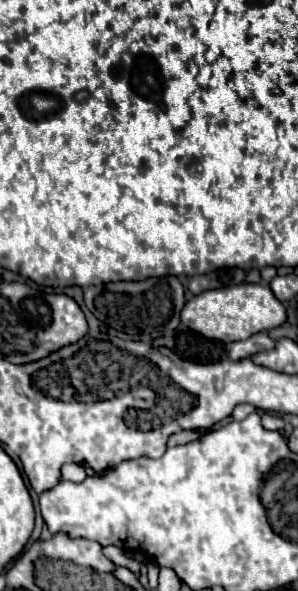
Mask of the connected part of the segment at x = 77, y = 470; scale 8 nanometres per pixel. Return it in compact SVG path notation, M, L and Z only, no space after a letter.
M66 463L66 465L60 469L60 473L62 473L62 479L74 481L74 483L80 483L80 481L86 477L84 469L82 469L80 465L76 465L76 463Z

